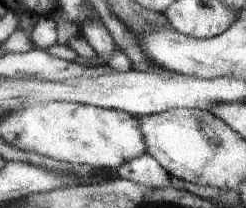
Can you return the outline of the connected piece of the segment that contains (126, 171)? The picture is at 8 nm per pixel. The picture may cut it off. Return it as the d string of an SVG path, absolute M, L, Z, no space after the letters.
M148 153L123 163L115 172L115 176L147 187L169 187L171 181L170 174Z

